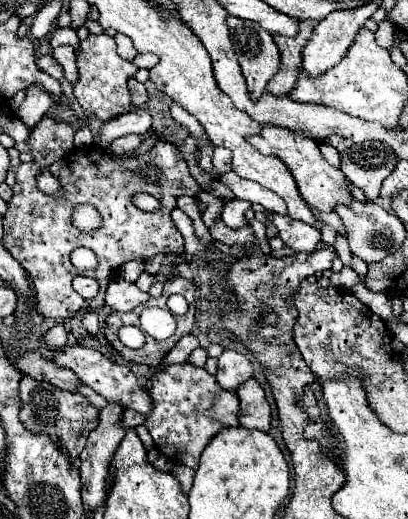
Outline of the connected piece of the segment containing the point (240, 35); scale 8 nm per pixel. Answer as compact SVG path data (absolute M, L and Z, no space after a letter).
M230 17L226 19L228 23L228 29L230 29L230 41L232 41L232 47L238 55L238 63L242 67L242 75L248 83L248 91L250 91L250 97L252 99L258 99L262 95L262 91L266 89L266 83L278 73L280 69L280 51L272 39L272 35L262 29L258 23L254 21L246 21L246 19L238 19L238 17Z

